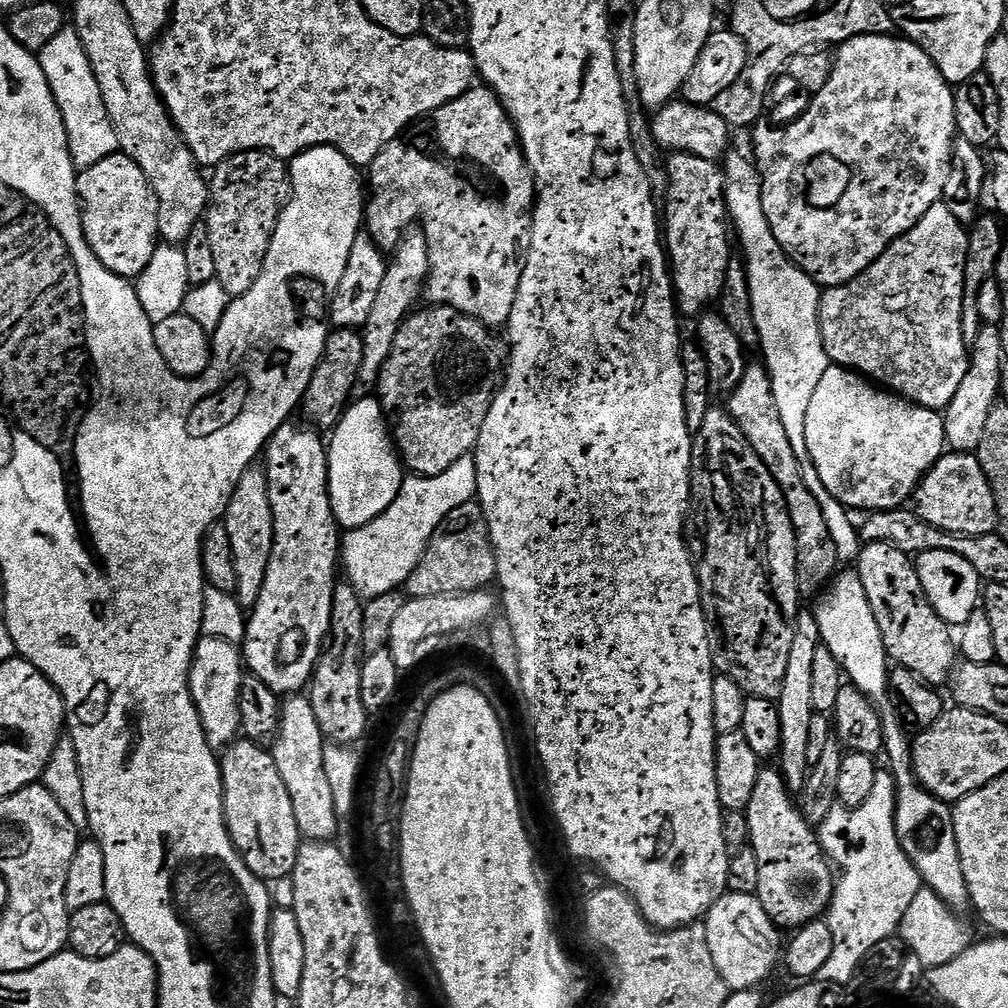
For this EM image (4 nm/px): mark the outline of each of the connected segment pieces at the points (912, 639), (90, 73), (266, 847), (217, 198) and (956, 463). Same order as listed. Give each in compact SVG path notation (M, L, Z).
M865 543L862 548L858 571L889 661L914 670L930 685L947 685L958 664L958 648L954 636L948 633L949 625L932 609L922 590L913 557L890 543Z
M65 26L54 34L54 38L50 38L50 42L46 42L44 49L38 53L38 59L56 104L60 107L68 135L68 149L77 169L89 168L102 162L102 158L117 155L121 151L120 139L108 113L98 78L90 66L90 58L75 27Z
M237 739L223 749L220 777L224 783L224 817L228 832L250 870L265 882L291 877L302 837L286 782L282 782L282 774L278 774L271 751L257 741Z
M263 150L238 152L217 164L211 173L206 209L208 248L216 271L214 278L226 286L229 297L244 296L254 286L289 191L289 165L281 157Z
M949 451L924 475L914 493L914 511L930 526L966 536L986 536L998 528L990 482L975 455Z

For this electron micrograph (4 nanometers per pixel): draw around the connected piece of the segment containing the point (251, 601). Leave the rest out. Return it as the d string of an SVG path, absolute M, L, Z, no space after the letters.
M249 466L244 471L222 516L222 523L230 534L230 547L234 549L234 570L238 574L234 595L245 610L252 609L258 602L262 582L266 582L270 550L274 546L274 518L271 516L267 474L263 467L256 467Z

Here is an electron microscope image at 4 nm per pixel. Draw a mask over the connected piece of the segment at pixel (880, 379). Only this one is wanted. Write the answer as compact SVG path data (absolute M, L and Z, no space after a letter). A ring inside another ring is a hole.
M943 202L935 204L930 206L930 210L926 210L922 219L906 235L899 236L862 275L856 276L849 284L843 284L840 288L827 289L820 298L820 333L829 361L841 368L851 368L853 372L860 373L861 376L883 386L895 395L911 400L913 404L920 404L924 408L937 410L948 408L954 394L958 394L958 386L962 386L962 378L966 378L970 355L970 345L966 343L962 334L964 271L966 270L966 254L968 253L968 233L969 229L960 224L958 218L954 218L954 214L950 214L950 210Z

